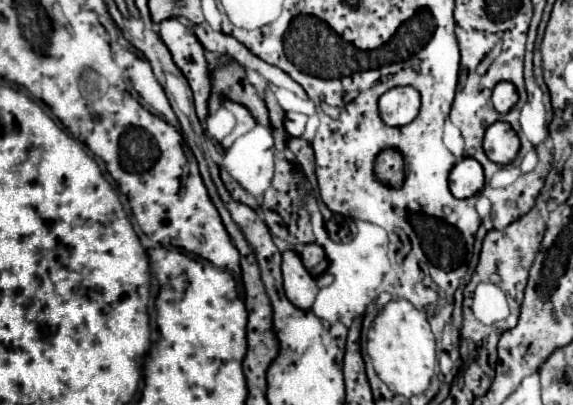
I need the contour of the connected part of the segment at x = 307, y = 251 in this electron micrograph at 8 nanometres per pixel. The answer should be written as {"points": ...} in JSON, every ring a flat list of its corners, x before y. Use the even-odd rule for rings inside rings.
{"points":[[308,243,308,245,304,245,300,257,302,257,304,267,306,267,306,269,312,269,312,267,316,267,316,265,326,257,326,253,324,253,324,249,322,249,320,245]]}

